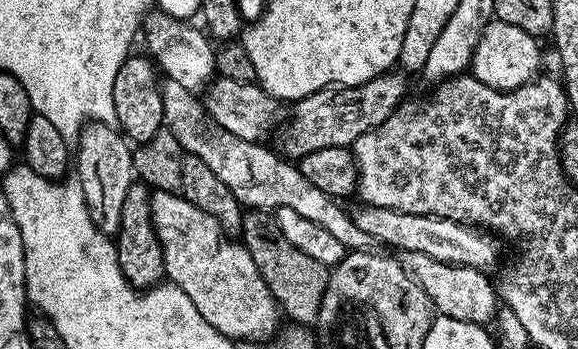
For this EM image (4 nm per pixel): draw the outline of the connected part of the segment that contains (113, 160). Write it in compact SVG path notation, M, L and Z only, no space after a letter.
M87 124L76 141L76 169L77 165L76 181L84 191L92 223L101 233L117 234L124 195L128 195L128 187L136 179L134 155L127 138L114 125Z

